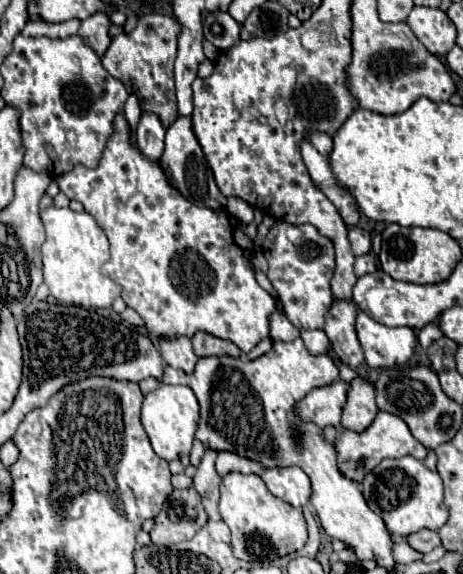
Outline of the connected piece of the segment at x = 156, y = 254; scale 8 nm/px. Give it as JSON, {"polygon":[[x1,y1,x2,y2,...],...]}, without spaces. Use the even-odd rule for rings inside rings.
{"polygon":[[125,117,117,119,117,131,113,133,113,139,109,139,97,169,77,165,55,181,59,189,69,199,77,199,105,231,111,245,111,259,101,271,123,287,121,299,141,315,153,337,177,339,193,337,197,331,203,331,233,341,243,353,249,353,261,341,261,335,263,339,269,337,269,315,275,301,255,281,251,269,253,243,243,233,245,225,227,213,197,207,173,189,161,167,147,161,139,149,129,145,129,125]]}

